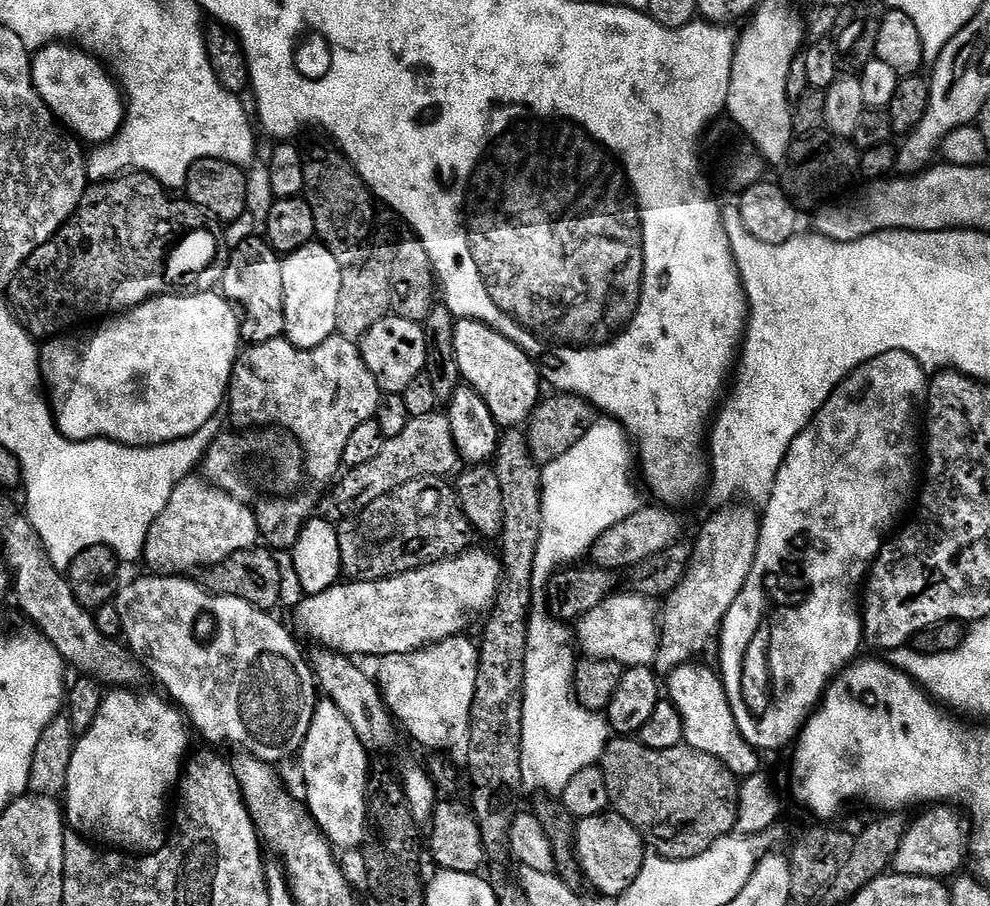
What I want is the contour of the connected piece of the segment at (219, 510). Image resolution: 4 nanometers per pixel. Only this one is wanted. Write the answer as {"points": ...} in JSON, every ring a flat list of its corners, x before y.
{"points":[[196,474,189,475,177,484,166,510,156,520,156,524,150,530,148,541,144,547,143,559,149,560,156,570,171,570,176,574,187,573,187,568,192,570,203,569,200,560,212,560,216,564,216,556,234,555,236,552,244,552,255,549,258,542,258,529,256,526,256,513,251,507,239,504,237,497,231,492,213,486,207,479,199,480]]}

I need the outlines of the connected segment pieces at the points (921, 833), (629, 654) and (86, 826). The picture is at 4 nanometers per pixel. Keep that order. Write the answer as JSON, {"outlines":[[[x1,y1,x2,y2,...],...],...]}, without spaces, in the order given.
{"outlines":[[[940,804,926,811,905,829,904,839,901,841,898,850,891,862,891,869,895,875,899,876,930,876,933,878,945,878,959,870,964,860,967,861,970,846,968,843,967,831,964,832,964,824,959,814,950,804]],[[613,594,600,605,579,617,574,624,574,636,580,639,579,651,593,660,613,660,625,669,643,669,643,664,651,665,660,648,660,618,658,608,645,595]],[[112,690,105,695,98,710,98,718,94,718,88,731,76,741,74,758,70,758,66,795,62,800,66,809,66,824,73,833,93,841,101,840,108,844,104,846,111,846,124,854,151,854,160,851,161,848,156,844,156,826,166,826,164,811,168,808,168,795,171,792,173,795,174,789,179,785,186,753,189,751,184,730,185,717,158,697,143,696,140,692,142,691]]]}

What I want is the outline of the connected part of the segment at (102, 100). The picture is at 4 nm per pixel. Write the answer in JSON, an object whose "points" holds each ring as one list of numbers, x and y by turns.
{"points":[[48,44,32,56,35,88,53,115,65,127,70,126,69,131,83,143,104,145,113,141,125,124,126,100,121,85,96,57,68,44]]}

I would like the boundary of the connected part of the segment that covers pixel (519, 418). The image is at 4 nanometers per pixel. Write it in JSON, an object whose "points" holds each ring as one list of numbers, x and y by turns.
{"points":[[457,319,454,354,458,358,463,383,484,399,492,419,501,429,516,430,529,423,542,399,537,361,483,320]]}

